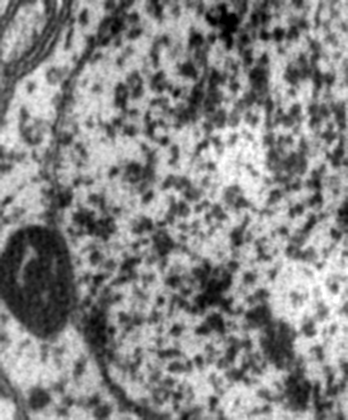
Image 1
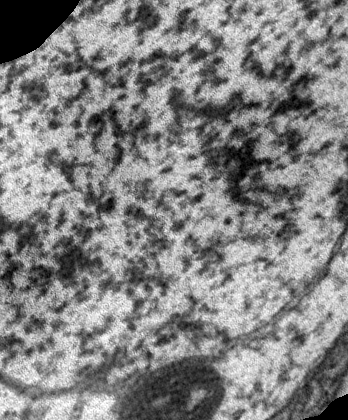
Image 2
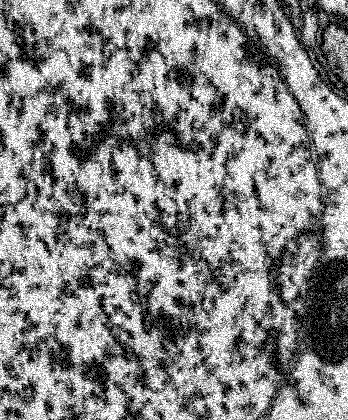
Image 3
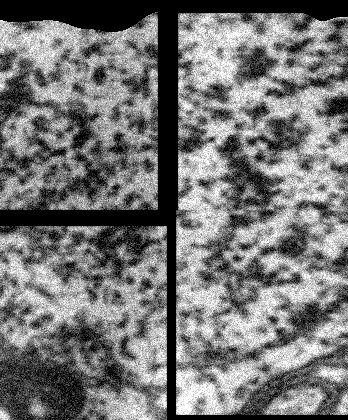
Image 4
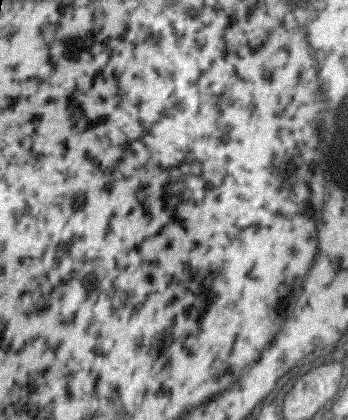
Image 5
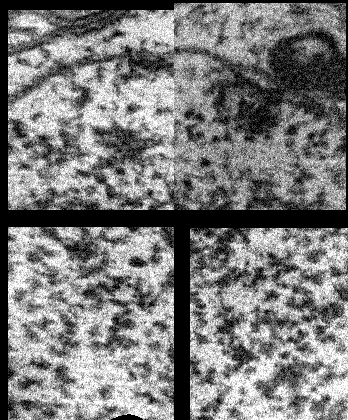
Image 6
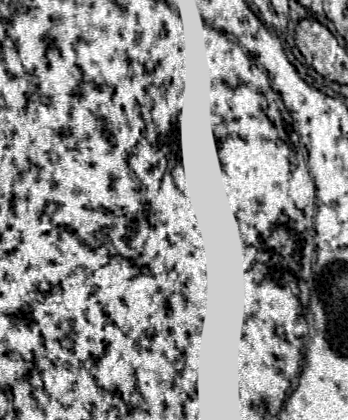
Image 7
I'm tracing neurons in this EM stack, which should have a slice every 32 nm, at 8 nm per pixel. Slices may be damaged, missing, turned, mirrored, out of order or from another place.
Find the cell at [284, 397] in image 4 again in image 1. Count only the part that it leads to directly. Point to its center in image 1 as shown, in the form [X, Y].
[29, 22]

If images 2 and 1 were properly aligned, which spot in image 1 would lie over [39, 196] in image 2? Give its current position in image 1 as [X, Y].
[282, 286]

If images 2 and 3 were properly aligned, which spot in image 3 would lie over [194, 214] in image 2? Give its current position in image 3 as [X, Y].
[188, 195]

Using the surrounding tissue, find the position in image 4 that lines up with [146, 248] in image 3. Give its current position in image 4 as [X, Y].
[108, 204]

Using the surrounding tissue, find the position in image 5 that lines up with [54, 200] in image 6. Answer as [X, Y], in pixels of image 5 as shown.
[118, 326]

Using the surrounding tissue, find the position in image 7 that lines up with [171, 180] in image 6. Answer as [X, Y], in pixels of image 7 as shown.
[160, 197]

